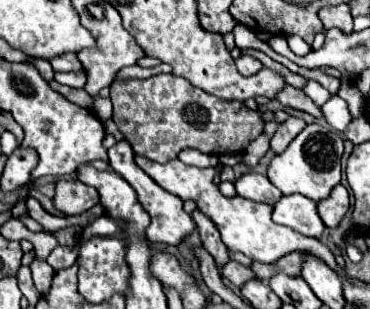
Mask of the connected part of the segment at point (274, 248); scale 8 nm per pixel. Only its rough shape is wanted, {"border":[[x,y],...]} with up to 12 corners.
{"border":[[138,157],[168,193],[194,199],[230,251],[274,263],[310,251],[336,267],[318,239],[272,221],[270,205],[224,197],[204,169]]}

